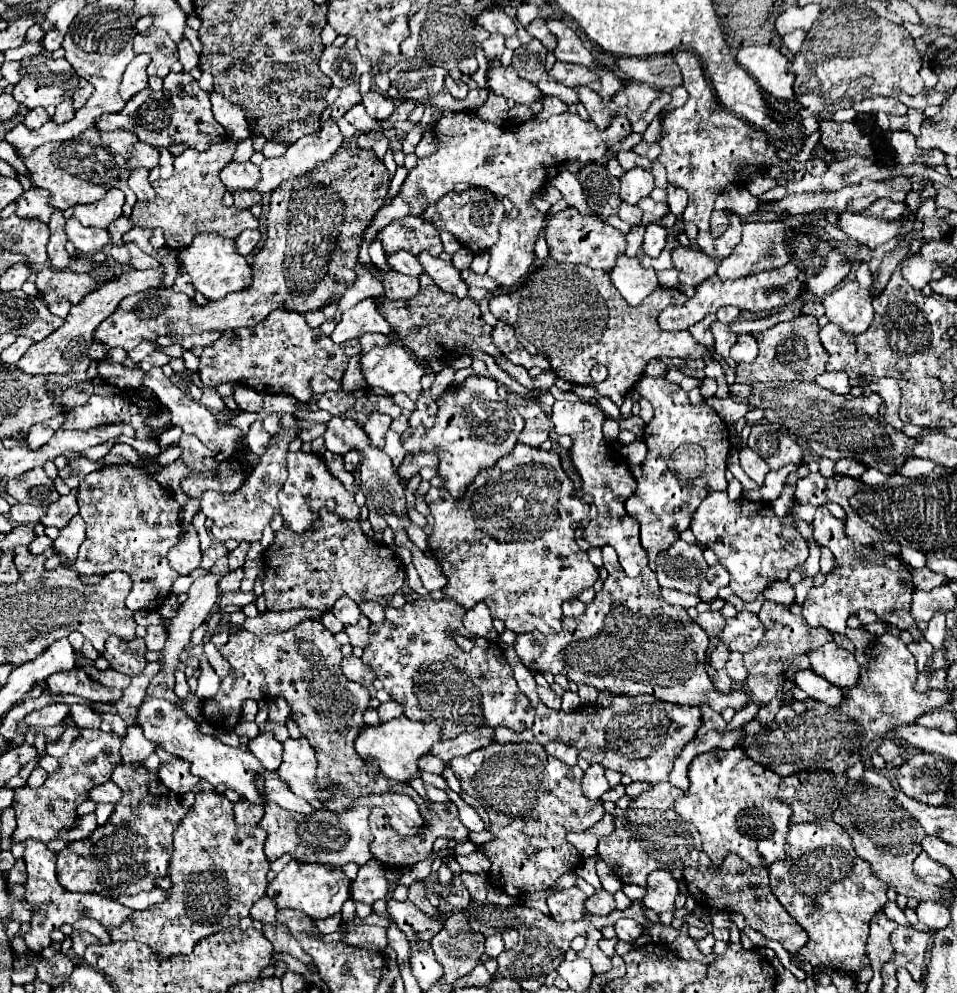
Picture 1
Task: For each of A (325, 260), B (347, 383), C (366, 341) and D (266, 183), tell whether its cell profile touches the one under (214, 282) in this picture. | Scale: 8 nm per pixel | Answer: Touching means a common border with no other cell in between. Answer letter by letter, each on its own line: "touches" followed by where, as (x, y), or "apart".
A: touches (239, 290)
B: apart
C: apart
D: apart

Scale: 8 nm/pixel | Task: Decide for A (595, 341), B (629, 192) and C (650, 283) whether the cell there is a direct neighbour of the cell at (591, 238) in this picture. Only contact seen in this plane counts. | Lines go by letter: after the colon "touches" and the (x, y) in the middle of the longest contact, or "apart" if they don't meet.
A: touches (583, 265)
B: apart
C: touches (615, 261)

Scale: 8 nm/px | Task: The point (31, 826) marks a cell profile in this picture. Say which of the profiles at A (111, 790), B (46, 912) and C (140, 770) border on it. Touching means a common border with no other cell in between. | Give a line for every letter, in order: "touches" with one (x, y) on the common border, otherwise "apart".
A: touches (96, 785)
B: touches (35, 839)
C: touches (112, 769)

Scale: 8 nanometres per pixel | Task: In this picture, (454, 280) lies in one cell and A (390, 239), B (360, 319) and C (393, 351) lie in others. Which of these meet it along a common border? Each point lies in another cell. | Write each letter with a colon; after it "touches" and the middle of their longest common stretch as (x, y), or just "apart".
A: touches (429, 253)
B: apart
C: apart

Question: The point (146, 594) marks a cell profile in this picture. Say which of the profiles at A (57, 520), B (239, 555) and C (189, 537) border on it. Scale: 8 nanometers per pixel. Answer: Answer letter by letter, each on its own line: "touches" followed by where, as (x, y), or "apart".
A: touches (77, 503)
B: apart
C: touches (170, 549)

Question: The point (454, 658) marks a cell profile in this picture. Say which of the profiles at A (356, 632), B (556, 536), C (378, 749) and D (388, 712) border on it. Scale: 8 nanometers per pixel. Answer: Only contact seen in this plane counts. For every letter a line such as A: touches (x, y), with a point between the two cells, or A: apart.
A: touches (369, 636)
B: touches (456, 602)
C: touches (426, 721)
D: touches (398, 703)

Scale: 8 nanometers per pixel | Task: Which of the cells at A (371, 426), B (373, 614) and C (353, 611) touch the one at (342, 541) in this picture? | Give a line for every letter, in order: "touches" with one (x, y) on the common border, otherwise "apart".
A: apart
B: touches (373, 600)
C: touches (347, 597)

